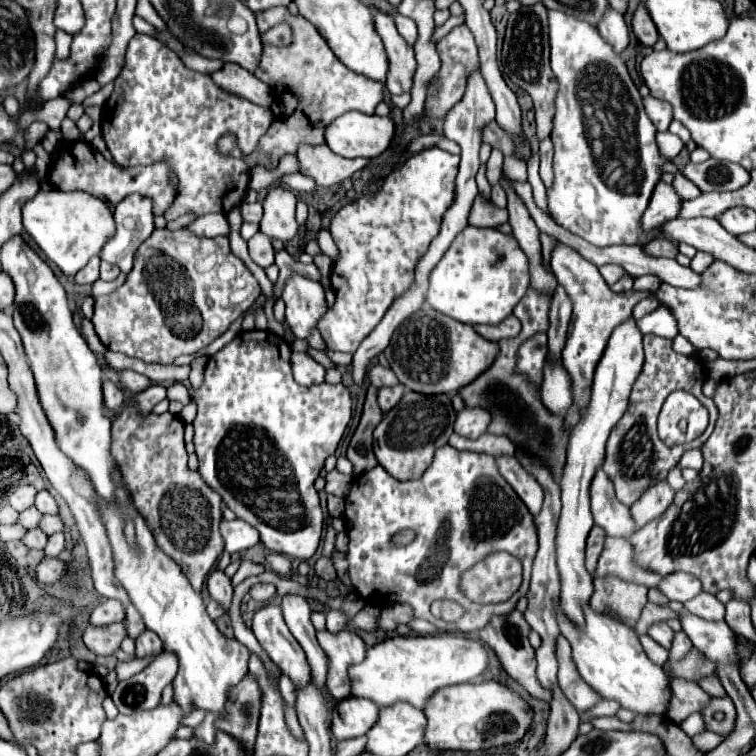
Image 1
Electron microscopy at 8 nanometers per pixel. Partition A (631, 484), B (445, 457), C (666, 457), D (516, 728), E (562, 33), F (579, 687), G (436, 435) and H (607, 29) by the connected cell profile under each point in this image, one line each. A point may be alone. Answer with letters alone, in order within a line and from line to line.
A C
B
D
E
F
G
H

